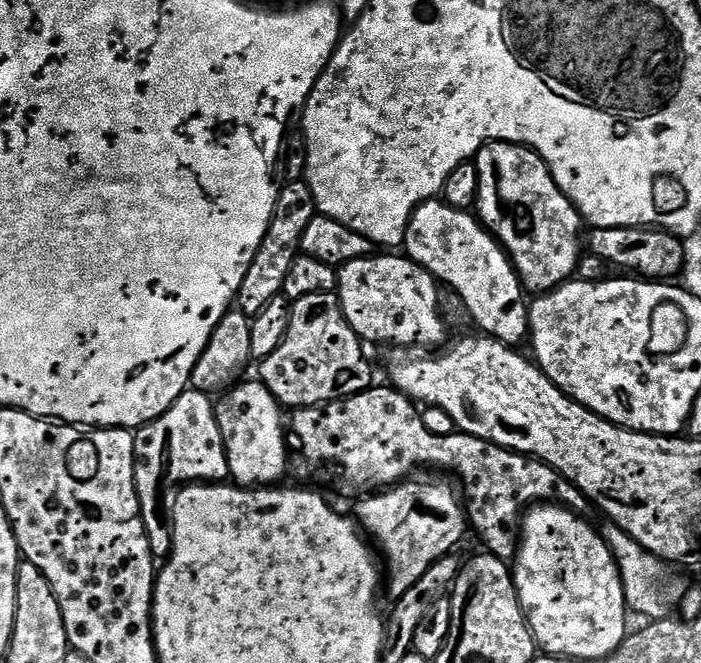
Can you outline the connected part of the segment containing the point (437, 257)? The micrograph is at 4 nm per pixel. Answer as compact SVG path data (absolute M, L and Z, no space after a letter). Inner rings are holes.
M440 198L427 200L410 218L402 248L408 259L421 264L445 289L453 288L460 295L483 335L509 346L529 339L526 289L504 247L471 211L458 210Z

